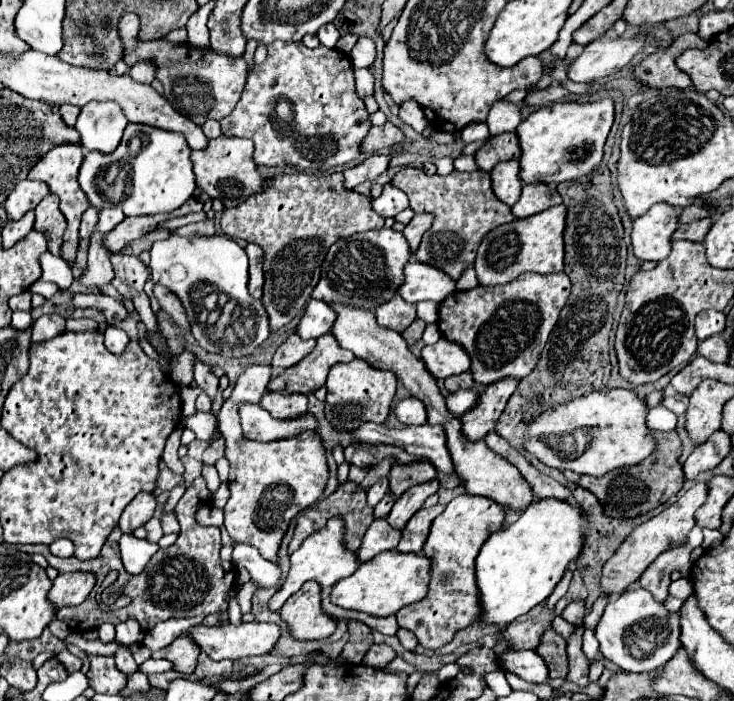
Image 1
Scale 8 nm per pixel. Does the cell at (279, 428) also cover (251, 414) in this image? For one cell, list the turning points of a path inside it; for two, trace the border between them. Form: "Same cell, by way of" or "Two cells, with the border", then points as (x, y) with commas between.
Same cell, by way of (266, 420)

